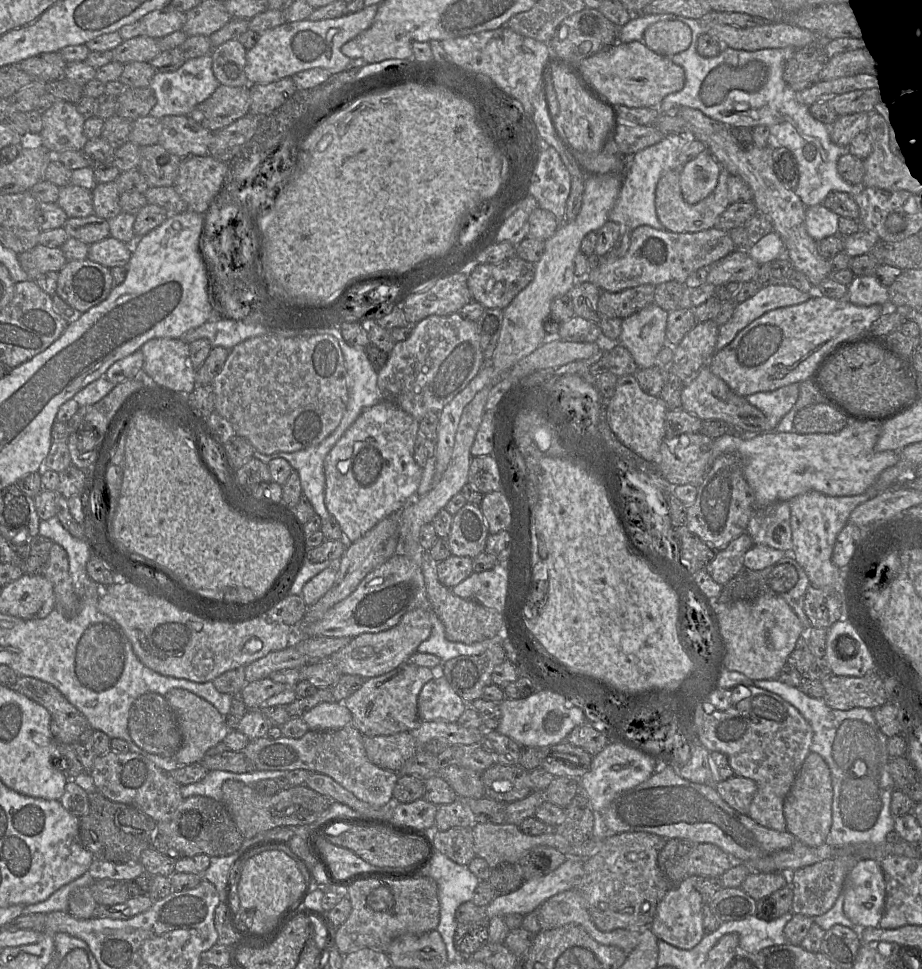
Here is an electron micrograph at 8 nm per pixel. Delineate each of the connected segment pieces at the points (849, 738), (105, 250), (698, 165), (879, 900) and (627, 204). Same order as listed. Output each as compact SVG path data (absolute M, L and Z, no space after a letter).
M778 679L754 680L753 686L781 696L802 714L813 729L810 750L819 754L827 763L833 787L832 824L826 843L832 846L858 843L884 844L886 835L894 830L894 816L891 813L890 804L895 784L888 771L890 759L887 751L888 737L878 727L873 711L865 708L853 708L846 711L832 709L823 698L809 697L798 687L789 686Z
M109 236L89 246L88 259L111 269L125 267L130 260L131 253L132 245Z
M701 152L681 169L680 188L688 204L697 204L716 188L721 165L708 152Z
M874 859L855 862L844 888L844 914L859 928L878 927L884 914L886 886L880 863Z
M676 134L665 135L658 143L627 156L628 169L622 178L619 196L610 210L608 220L618 223L623 230L634 230L643 225L657 230L665 230L657 217L655 209L656 187L660 178L667 172L678 168L678 156L689 143L691 137Z

